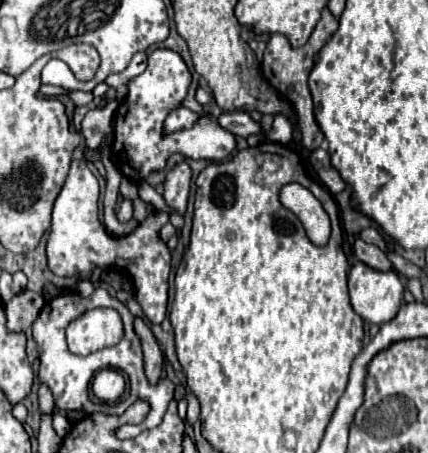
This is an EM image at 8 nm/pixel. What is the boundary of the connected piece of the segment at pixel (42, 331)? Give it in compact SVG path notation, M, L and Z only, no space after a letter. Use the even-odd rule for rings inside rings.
M95 289L93 295L89 295L89 297L81 297L77 291L53 297L49 303L43 305L39 317L33 323L33 339L35 339L37 351L39 351L39 373L37 373L39 383L43 383L43 385L47 385L51 389L55 405L61 411L83 411L85 409L87 413L101 411L101 413L107 413L107 415L115 415L115 413L121 415L133 403L133 399L141 397L141 399L147 399L149 405L151 405L151 413L149 413L149 417L145 421L145 429L157 427L161 423L161 419L163 419L163 415L167 411L167 405L173 399L175 385L169 379L161 379L157 385L151 385L147 381L147 377L143 373L143 353L141 353L139 337L133 331L133 315L129 313L129 309L119 299L111 297L105 289ZM95 307L111 307L121 315L123 325L125 325L125 341L121 341L115 347L91 353L87 357L71 355L71 351L67 349L67 343L65 343L67 325L73 319L77 319L81 313L85 313L89 309L95 309ZM111 367L127 373L127 377L129 377L129 395L119 399L119 403L93 403L89 399L89 381L93 379L93 375L97 371L111 369Z

